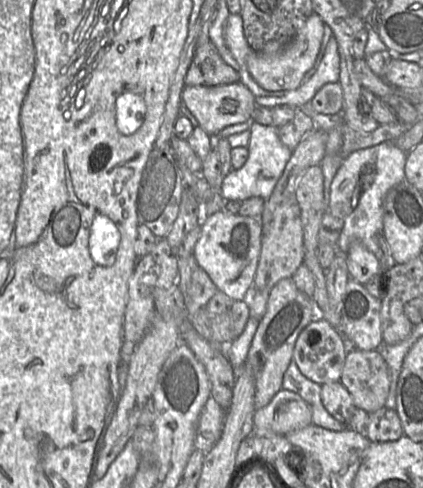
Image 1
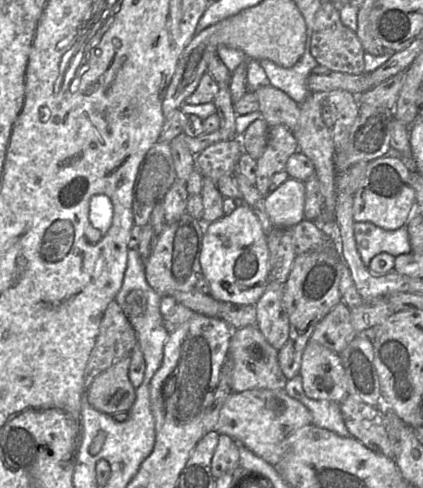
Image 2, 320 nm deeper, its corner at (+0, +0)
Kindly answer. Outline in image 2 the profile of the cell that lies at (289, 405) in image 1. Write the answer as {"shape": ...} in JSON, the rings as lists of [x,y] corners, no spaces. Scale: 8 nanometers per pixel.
{"shape":[[[257,326],[233,329],[226,366],[229,366],[233,392],[251,389],[282,390],[288,380],[280,368],[278,351],[267,342]]]}

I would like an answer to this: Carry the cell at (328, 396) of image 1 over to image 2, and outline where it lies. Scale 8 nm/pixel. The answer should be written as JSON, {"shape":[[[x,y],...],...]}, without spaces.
{"shape":[[[346,395],[339,403],[341,415],[352,437],[369,449],[395,459],[381,408],[370,406],[358,397]]]}

